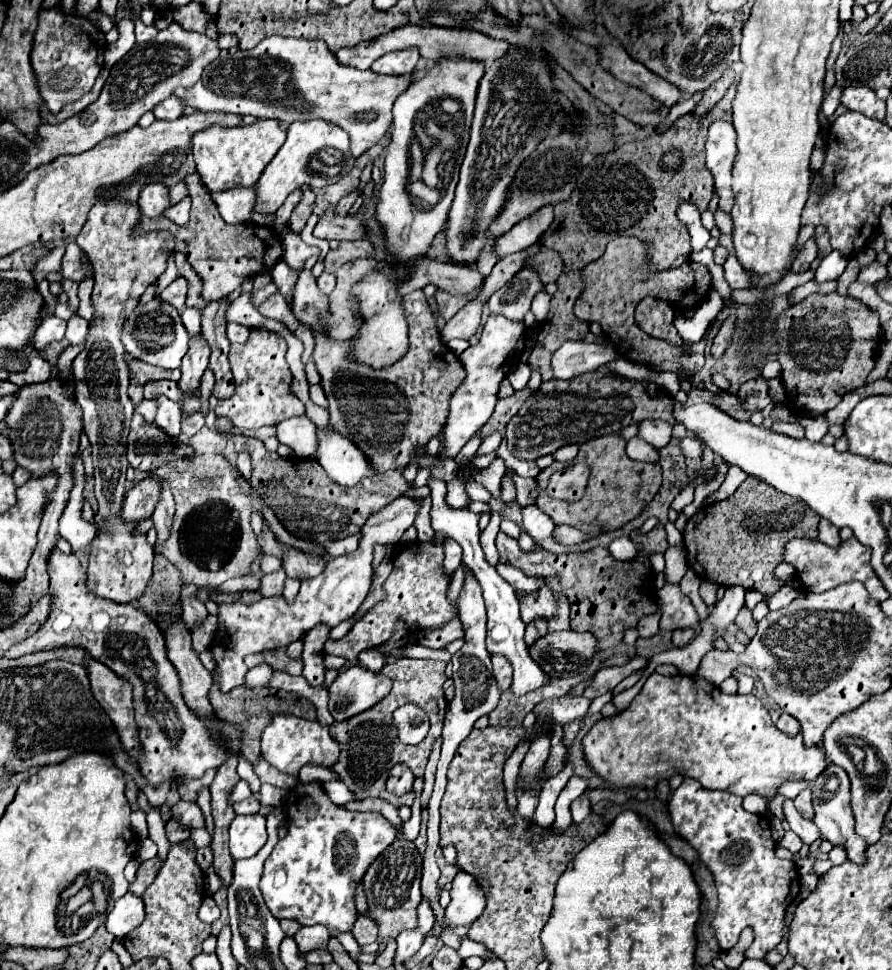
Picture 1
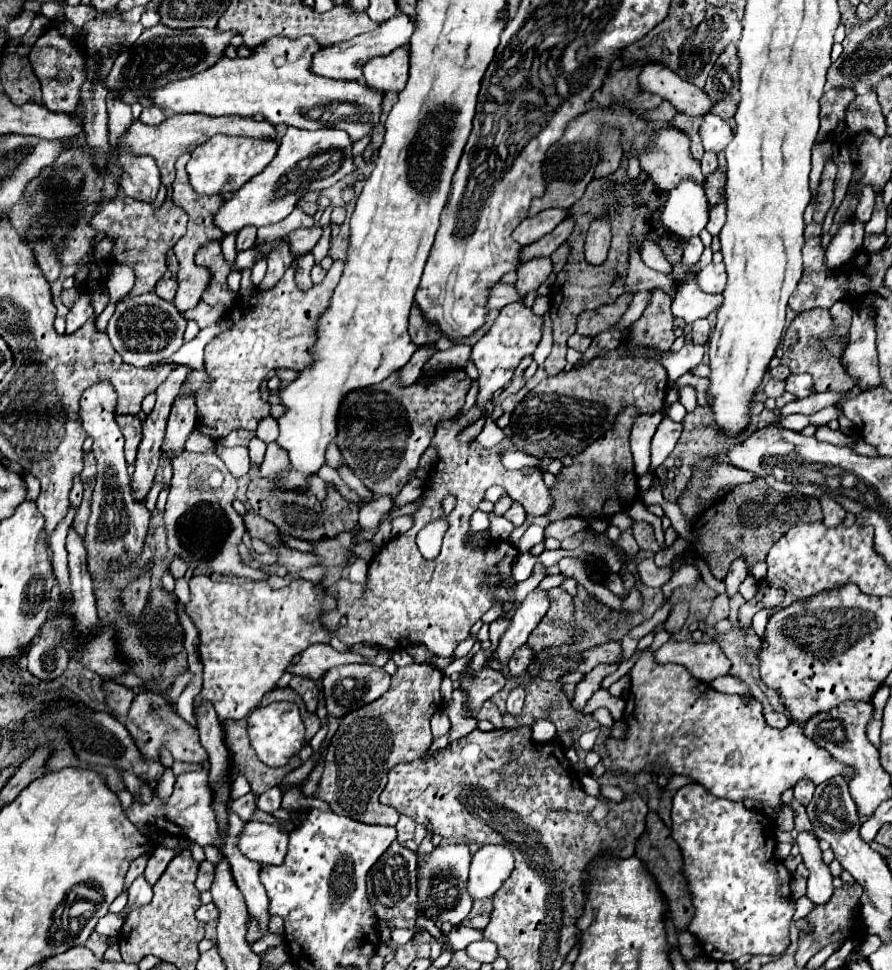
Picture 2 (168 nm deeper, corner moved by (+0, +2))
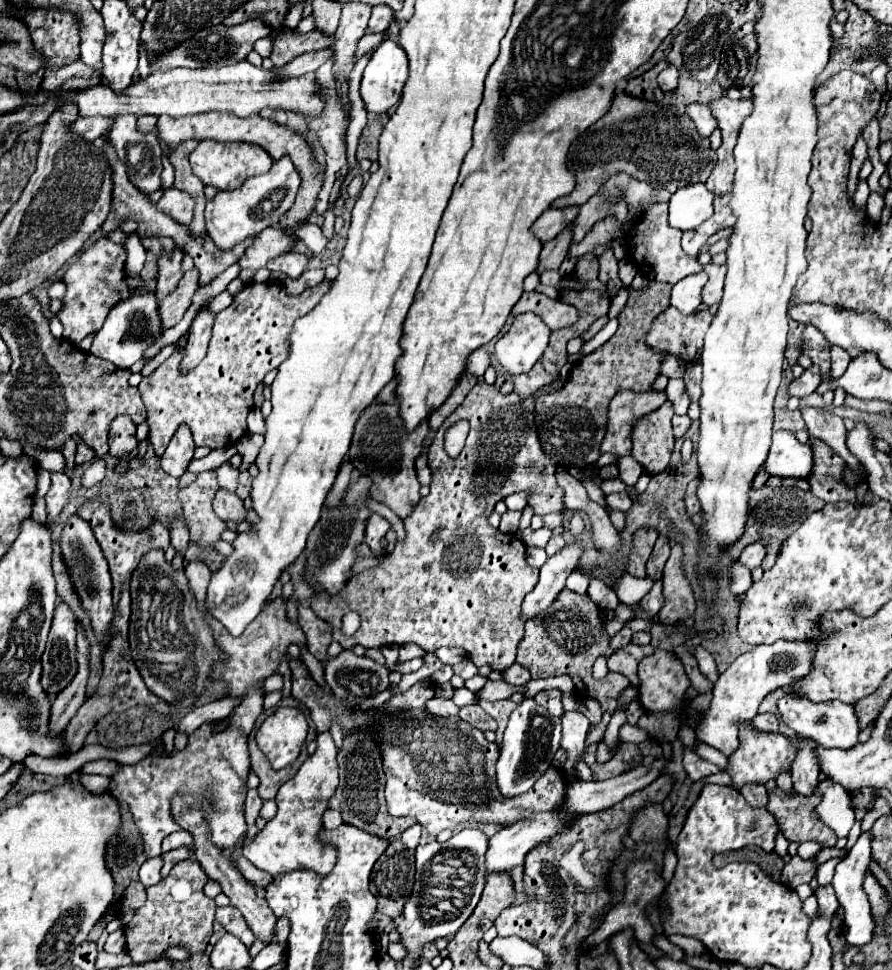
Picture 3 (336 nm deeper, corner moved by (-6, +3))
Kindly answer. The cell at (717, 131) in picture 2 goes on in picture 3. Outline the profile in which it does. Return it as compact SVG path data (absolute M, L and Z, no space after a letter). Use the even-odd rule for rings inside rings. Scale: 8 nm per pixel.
M691 103L687 105L687 115L693 119L693 123L697 125L697 131L701 137L709 137L713 133L713 129L717 127L715 117L709 111L709 105L699 105L699 103Z

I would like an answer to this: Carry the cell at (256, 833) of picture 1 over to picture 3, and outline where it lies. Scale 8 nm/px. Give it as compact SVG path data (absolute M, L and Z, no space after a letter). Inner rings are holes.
M321 733L317 737L317 751L299 767L297 775L279 789L277 815L249 845L243 847L243 857L247 857L257 869L267 871L269 875L283 875L299 869L311 869L321 877L331 873L337 861L337 849L319 841L319 829L323 829L323 813L329 809L329 799L339 785L337 751L331 733Z

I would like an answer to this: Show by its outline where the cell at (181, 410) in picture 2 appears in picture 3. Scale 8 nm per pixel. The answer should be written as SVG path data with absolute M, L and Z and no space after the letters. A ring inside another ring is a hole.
M181 425L181 429L173 435L165 455L161 457L161 467L165 473L169 473L175 479L181 479L181 475L187 471L191 459L193 459L193 437L187 425Z

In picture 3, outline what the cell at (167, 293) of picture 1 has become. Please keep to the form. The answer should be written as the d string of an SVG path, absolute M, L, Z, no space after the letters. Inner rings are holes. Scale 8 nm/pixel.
M175 246L172 255L163 255L157 259L157 269L159 269L159 275L157 275L157 289L155 289L155 295L159 299L167 297L179 283L179 279L183 277L183 271L181 271L181 259L184 258L185 252L181 247Z

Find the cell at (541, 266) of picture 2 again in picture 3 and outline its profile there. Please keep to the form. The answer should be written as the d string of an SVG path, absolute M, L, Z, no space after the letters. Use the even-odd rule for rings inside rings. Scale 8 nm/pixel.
M571 223L555 237L553 241L543 243L543 251L539 257L539 267L537 273L543 273L547 269L559 269L563 259L567 257L567 251L571 247Z

